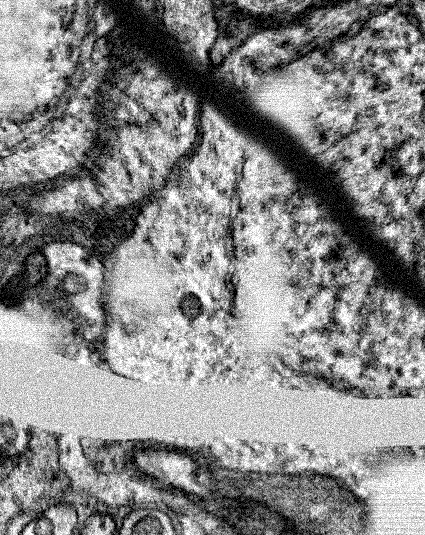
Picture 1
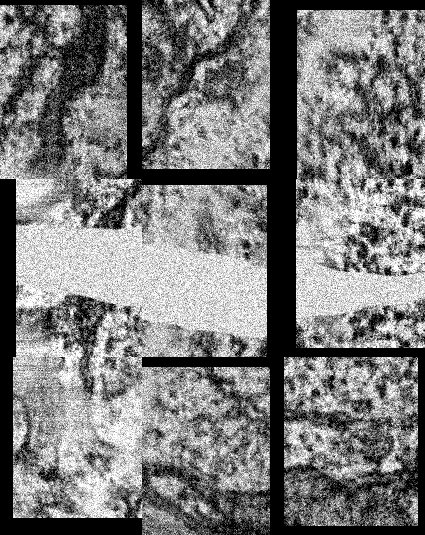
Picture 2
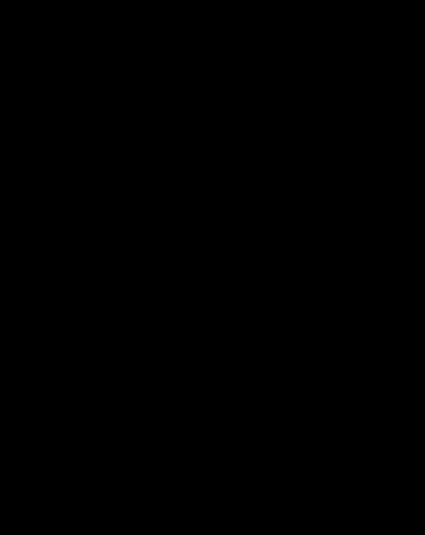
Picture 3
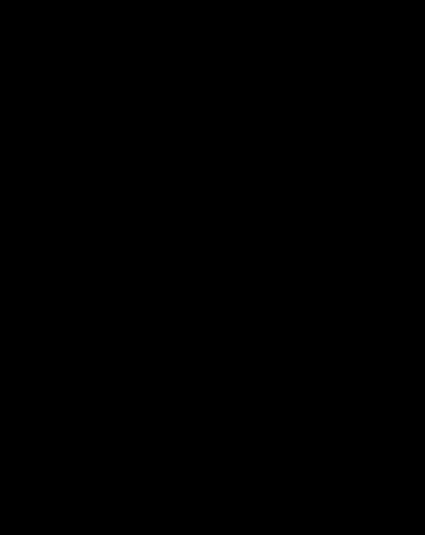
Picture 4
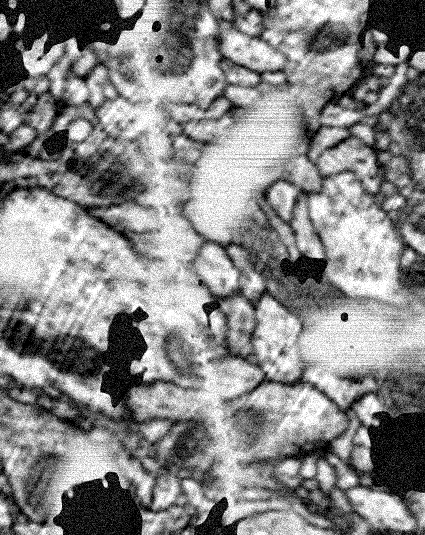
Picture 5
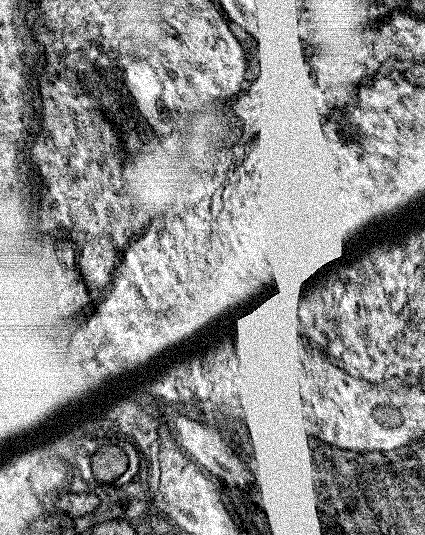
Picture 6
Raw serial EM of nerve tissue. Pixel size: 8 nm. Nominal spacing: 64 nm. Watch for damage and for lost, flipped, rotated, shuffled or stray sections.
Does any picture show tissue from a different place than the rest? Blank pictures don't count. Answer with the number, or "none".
5

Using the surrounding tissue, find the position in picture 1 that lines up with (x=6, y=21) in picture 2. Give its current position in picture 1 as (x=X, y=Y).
(x=47, y=28)

